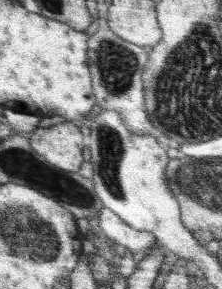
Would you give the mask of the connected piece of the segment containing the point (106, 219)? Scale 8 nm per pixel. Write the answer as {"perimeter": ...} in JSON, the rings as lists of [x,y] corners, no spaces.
{"perimeter":[[[102,208],[99,217],[99,227],[110,243],[114,243],[119,250],[129,249],[132,253],[142,249],[150,249],[158,245],[152,233],[132,229],[108,208]]]}

